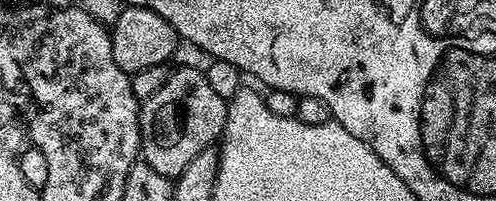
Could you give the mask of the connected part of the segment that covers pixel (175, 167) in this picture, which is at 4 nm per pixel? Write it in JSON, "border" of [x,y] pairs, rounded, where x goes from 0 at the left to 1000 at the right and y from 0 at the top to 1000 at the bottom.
{"border":[[[371,323],[365,343],[347,343],[341,358],[335,413],[319,433],[310,473],[302,473],[282,527],[282,781],[288,816],[298,821],[319,871],[341,891],[363,876],[367,851],[375,851],[375,826],[399,751],[425,741],[446,697],[460,567],[460,507],[450,502],[433,453],[423,438],[423,413],[415,413],[409,358],[399,338],[385,343]]]}

